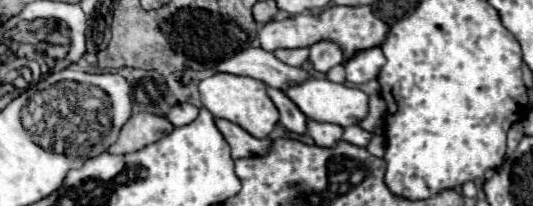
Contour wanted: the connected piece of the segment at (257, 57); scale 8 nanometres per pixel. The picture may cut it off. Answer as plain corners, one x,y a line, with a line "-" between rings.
254,47
240,51
234,57
218,63
216,71
252,77
252,79
258,79
258,81
266,83
268,87
276,87
276,89
286,89
288,85
308,79
304,69
286,67
286,63
274,59
272,53
268,53
264,49
254,49

